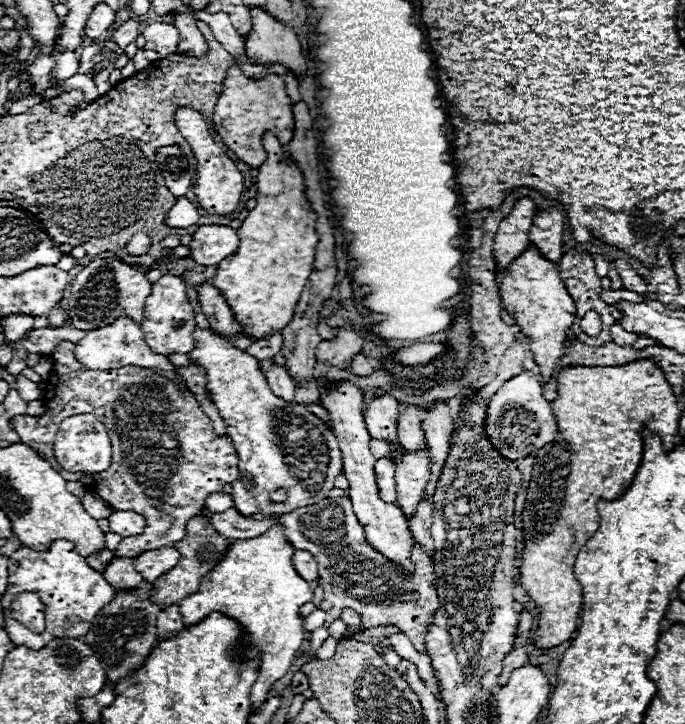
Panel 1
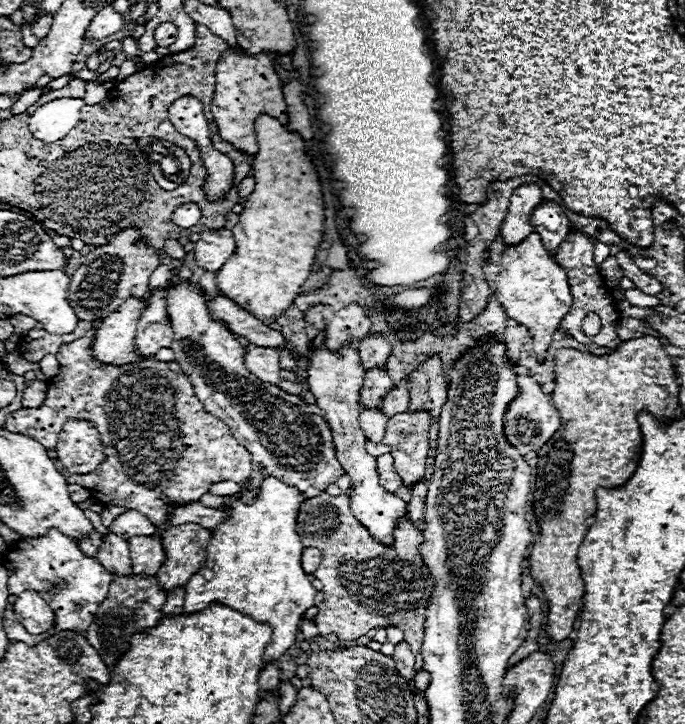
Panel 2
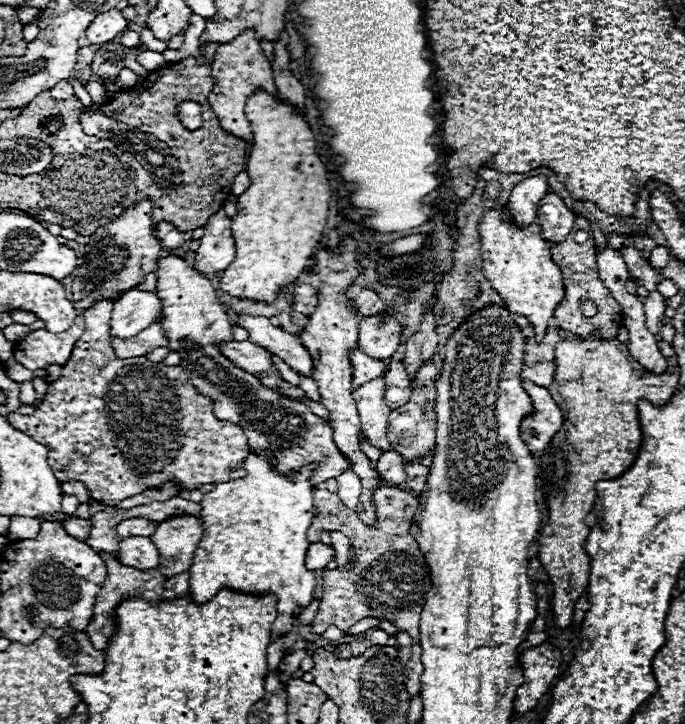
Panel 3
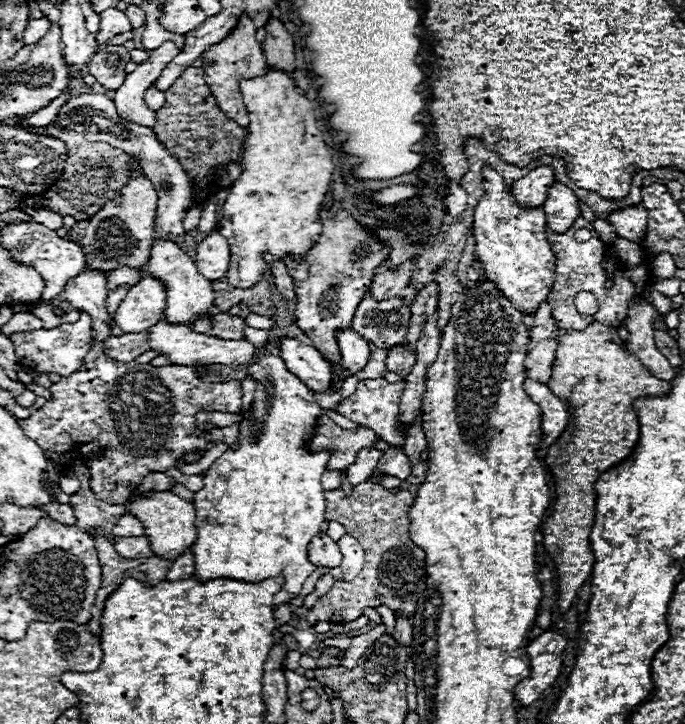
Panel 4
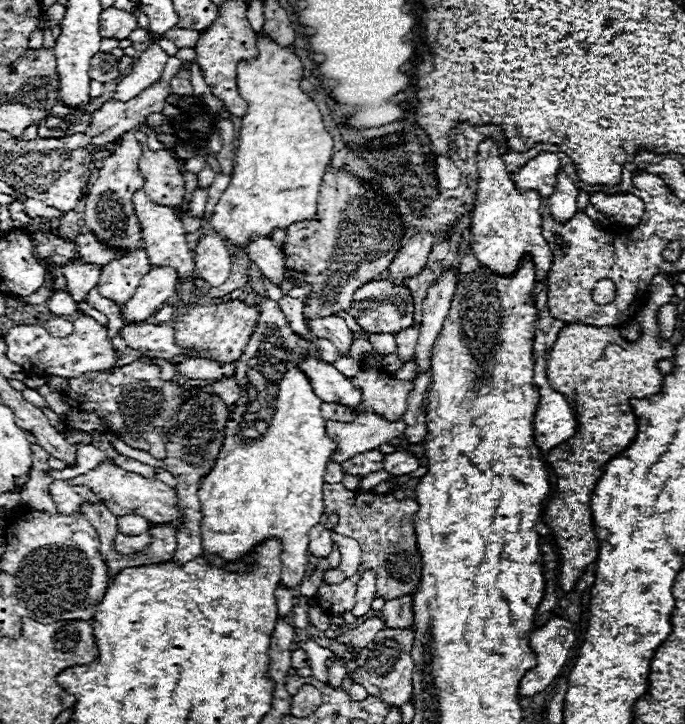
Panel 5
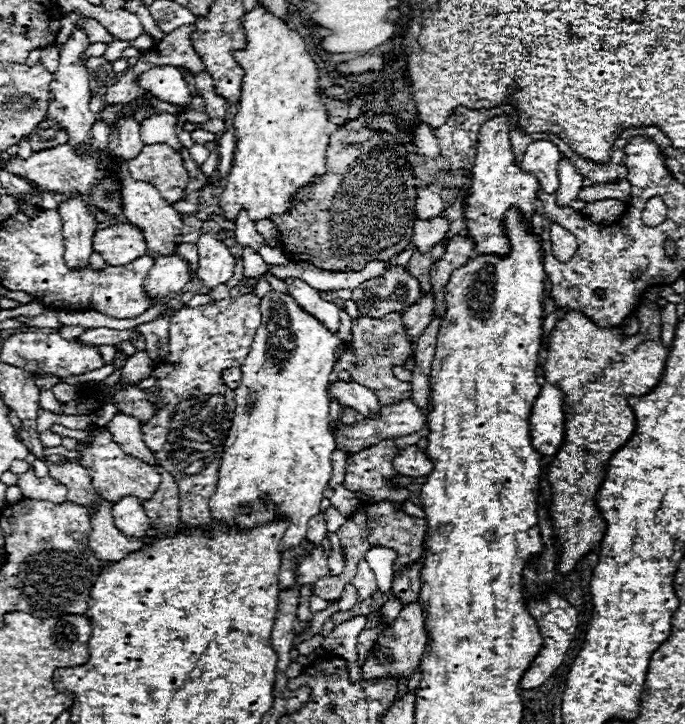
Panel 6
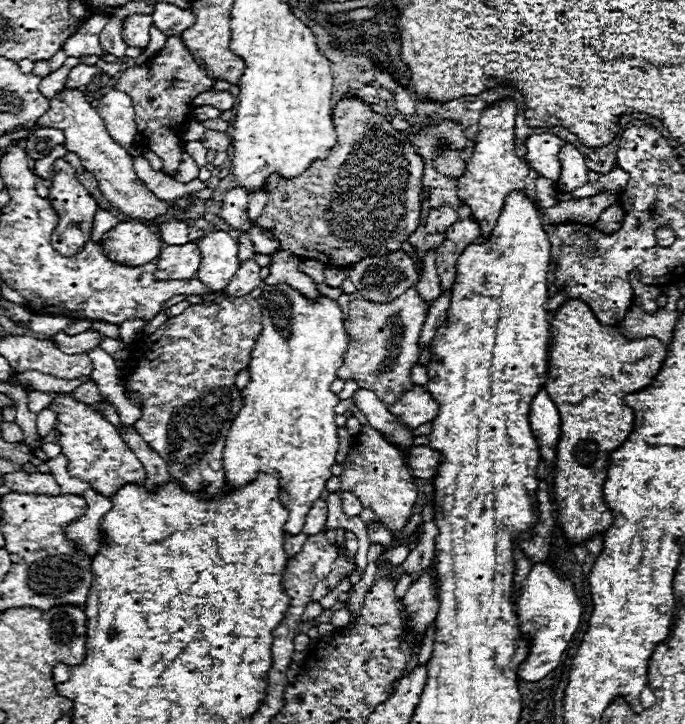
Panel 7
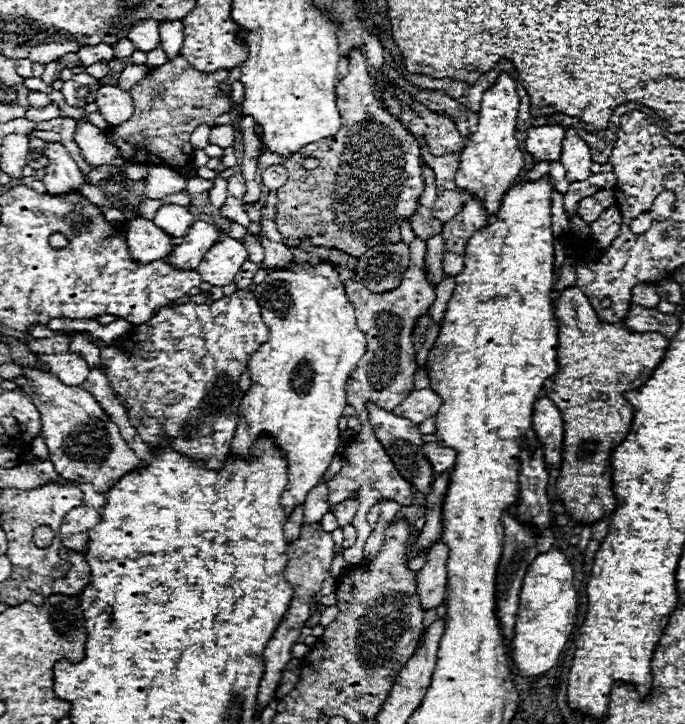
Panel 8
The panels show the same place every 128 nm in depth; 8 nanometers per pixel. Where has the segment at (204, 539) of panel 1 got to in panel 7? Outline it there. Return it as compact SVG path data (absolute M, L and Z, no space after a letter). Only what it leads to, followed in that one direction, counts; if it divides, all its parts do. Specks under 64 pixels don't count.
M58 394L50 408L56 412L58 422L56 430L60 432L58 444L62 454L68 458L68 474L88 482L96 492L104 496L112 496L124 484L142 484L146 480L146 470L134 452L120 438L120 432L104 420L98 410L92 410L88 404L78 402L72 394Z

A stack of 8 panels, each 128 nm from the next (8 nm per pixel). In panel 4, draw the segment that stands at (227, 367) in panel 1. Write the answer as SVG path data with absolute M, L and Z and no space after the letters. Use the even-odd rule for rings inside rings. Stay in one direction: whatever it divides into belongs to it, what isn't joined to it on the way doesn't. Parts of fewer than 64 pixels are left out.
M154 240L150 248L150 262L144 266L148 274L160 278L166 286L166 310L164 320L170 324L190 324L198 316L204 316L210 306L214 306L214 290L210 288L210 280L206 280L194 260L174 242L174 240ZM320 416L316 422L316 434L308 446L312 452L326 448L330 452L326 468L344 470L356 460L362 448L370 448L376 442L380 442L380 438L370 428L358 426L354 430L344 430L338 424L334 424L328 416Z

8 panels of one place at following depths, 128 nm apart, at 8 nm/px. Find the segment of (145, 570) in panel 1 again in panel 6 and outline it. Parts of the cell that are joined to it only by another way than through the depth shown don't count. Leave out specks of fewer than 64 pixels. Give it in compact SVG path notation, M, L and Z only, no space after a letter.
M104 500L98 512L94 512L90 518L92 532L90 532L90 538L86 538L86 544L98 560L122 560L128 552L138 550L142 546L142 542L128 540L114 526L114 520L110 516L110 506L114 504Z

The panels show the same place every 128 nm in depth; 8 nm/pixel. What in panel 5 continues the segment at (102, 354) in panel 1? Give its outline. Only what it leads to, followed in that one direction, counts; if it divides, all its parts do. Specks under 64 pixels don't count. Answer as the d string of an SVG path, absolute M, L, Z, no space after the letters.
M154 266L150 274L142 278L136 294L124 306L122 316L130 322L140 322L150 318L152 314L158 312L160 304L176 298L178 284L180 284L178 272L174 268Z

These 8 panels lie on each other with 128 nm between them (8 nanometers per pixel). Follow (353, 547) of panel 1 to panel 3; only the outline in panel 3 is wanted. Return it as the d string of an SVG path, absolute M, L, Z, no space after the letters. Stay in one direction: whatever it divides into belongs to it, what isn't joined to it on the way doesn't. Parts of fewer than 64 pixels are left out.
M378 488L372 494L372 502L376 506L376 522L364 524L356 510L346 508L338 494L332 494L328 490L316 490L314 492L314 506L318 510L318 516L314 518L308 540L318 542L318 530L342 530L350 542L358 550L358 562L354 570L326 570L322 576L324 596L320 600L320 608L312 622L312 632L322 634L330 624L338 626L340 630L348 632L350 626L354 626L358 620L366 616L384 618L392 622L398 630L404 630L412 636L412 656L404 664L404 678L406 678L406 692L414 698L420 694L420 674L422 674L422 662L420 662L420 648L418 648L418 624L420 624L420 610L424 604L424 596L430 590L430 570L424 560L424 554L418 548L418 542L408 532L412 516L418 508L418 500L412 492L404 492L398 488Z

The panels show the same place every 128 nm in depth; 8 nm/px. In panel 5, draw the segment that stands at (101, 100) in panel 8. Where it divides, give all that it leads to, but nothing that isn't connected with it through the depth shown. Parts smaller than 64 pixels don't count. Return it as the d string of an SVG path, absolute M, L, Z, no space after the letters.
M134 130L126 132L122 136L122 142L112 148L112 154L108 158L104 158L102 168L98 170L98 174L92 180L92 186L88 190L86 212L84 212L86 226L100 240L104 240L106 244L116 246L116 248L126 248L128 252L138 250L140 240L142 240L142 236L140 236L142 228L138 224L138 218L136 218L134 206L132 206L132 194L144 186L144 180L136 168L140 156L142 156L142 150L140 150L140 144L134 134L136 134Z

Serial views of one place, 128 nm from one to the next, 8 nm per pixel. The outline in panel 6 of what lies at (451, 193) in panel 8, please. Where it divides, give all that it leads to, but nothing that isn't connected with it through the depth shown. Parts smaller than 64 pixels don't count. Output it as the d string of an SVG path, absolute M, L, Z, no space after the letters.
M436 216L432 220L416 220L414 234L412 234L412 246L418 248L420 252L428 252L434 244L446 238L448 228L450 228L450 220L446 216Z

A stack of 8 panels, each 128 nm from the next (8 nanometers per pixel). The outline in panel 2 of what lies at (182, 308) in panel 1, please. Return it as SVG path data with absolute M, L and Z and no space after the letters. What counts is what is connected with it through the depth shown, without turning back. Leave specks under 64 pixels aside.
M166 288L150 294L150 306L144 310L144 322L138 322L134 346L142 356L154 356L160 348L170 348L174 332L166 312Z

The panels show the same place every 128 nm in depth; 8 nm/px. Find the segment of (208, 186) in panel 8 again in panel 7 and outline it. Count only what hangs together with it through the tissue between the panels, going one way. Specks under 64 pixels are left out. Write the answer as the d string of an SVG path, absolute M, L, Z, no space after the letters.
M144 156L134 158L134 168L136 168L136 174L142 178L142 182L146 182L148 190L154 192L156 198L162 198L162 200L178 200L178 198L184 198L186 194L194 194L206 188L206 182L200 182L198 178L190 180L188 184L182 184L162 172L152 170Z

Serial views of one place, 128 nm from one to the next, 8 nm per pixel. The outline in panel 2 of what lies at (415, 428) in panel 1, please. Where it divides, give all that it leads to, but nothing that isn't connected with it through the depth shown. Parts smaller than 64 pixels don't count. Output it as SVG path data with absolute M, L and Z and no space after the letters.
M402 378L390 394L386 394L384 398L384 404L382 404L382 410L388 414L388 416L394 416L396 412L406 412L408 406L410 406L410 386L408 386L408 380Z

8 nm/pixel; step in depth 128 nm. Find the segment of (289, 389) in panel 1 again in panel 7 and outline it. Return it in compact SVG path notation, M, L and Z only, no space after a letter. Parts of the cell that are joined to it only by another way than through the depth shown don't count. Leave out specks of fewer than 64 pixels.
M86 330L86 332L76 334L76 336L68 336L64 332L58 332L52 338L54 338L54 344L60 346L60 350L66 350L66 354L80 354L80 352L86 352L90 348L96 348L102 334L96 330Z

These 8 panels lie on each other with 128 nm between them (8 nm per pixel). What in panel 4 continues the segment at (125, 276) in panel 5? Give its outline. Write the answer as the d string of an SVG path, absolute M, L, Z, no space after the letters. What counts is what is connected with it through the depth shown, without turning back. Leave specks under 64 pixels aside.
M122 266L118 270L112 270L110 274L106 274L106 282L108 282L108 290L114 290L114 288L120 288L120 286L136 286L138 280L140 280L142 272L140 270L134 270L130 266Z

